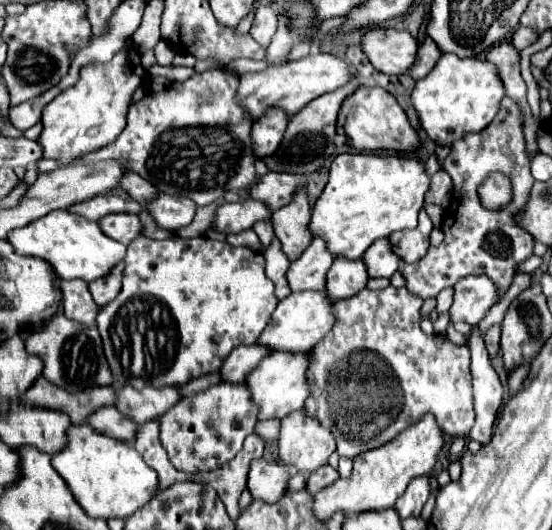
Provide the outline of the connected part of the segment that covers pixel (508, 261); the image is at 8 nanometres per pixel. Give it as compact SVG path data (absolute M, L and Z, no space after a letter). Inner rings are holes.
M503 98L497 118L493 118L493 122L481 134L467 134L465 138L457 140L445 158L443 168L453 180L453 198L441 226L445 240L437 248L429 248L425 258L419 262L405 264L401 268L407 280L407 290L425 300L437 296L441 288L453 286L469 274L487 274L499 286L499 292L505 294L515 276L515 266L533 256L535 244L531 234L513 222L513 214L525 206L533 186L523 134L523 112L517 102ZM491 172L503 172L513 186L509 206L499 210L487 210L477 194L477 188Z

